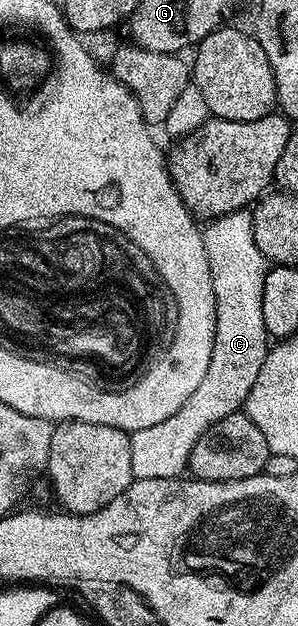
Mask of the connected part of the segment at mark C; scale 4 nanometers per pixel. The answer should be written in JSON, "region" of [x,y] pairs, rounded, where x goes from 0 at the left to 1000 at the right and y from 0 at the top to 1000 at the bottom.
{"region":[[[799,334],[698,351],[691,359],[678,367],[678,375],[721,473],[721,540],[715,542],[715,567],[701,567],[701,593],[688,605],[661,612],[661,625],[648,625],[648,631],[634,631],[634,637],[621,637],[621,644],[607,644],[607,650],[594,650],[594,657],[567,663],[567,669],[550,669],[544,676],[513,676],[513,682],[473,682],[436,693],[433,728],[446,744],[446,764],[456,768],[614,762],[641,735],[648,714],[661,701],[688,695],[698,681],[755,669],[755,663],[805,658],[826,649],[836,625],[849,625],[849,612],[862,612],[876,580],[889,580],[896,572],[903,534],[889,522],[889,503],[876,497],[876,468],[889,465],[889,439],[903,419],[876,407],[849,382],[842,340],[829,334]]]}

